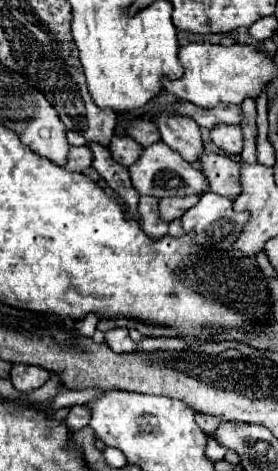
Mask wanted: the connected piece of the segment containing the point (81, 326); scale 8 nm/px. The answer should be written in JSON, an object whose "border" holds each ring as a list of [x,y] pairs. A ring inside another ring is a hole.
{"border":[[[86,316],[86,320],[78,320],[76,322],[76,330],[80,336],[92,336],[94,330],[96,330],[96,322],[98,322],[98,316]]]}

